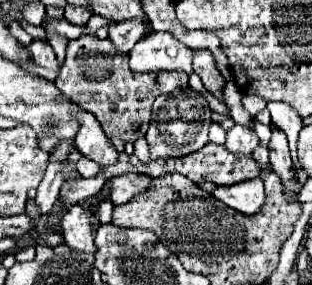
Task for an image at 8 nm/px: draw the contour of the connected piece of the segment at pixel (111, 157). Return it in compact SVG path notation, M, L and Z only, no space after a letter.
M79 109L79 111L73 111L73 117L79 121L79 131L77 131L77 137L75 137L77 149L101 167L117 163L119 153L113 149L113 145L105 137L95 115Z

